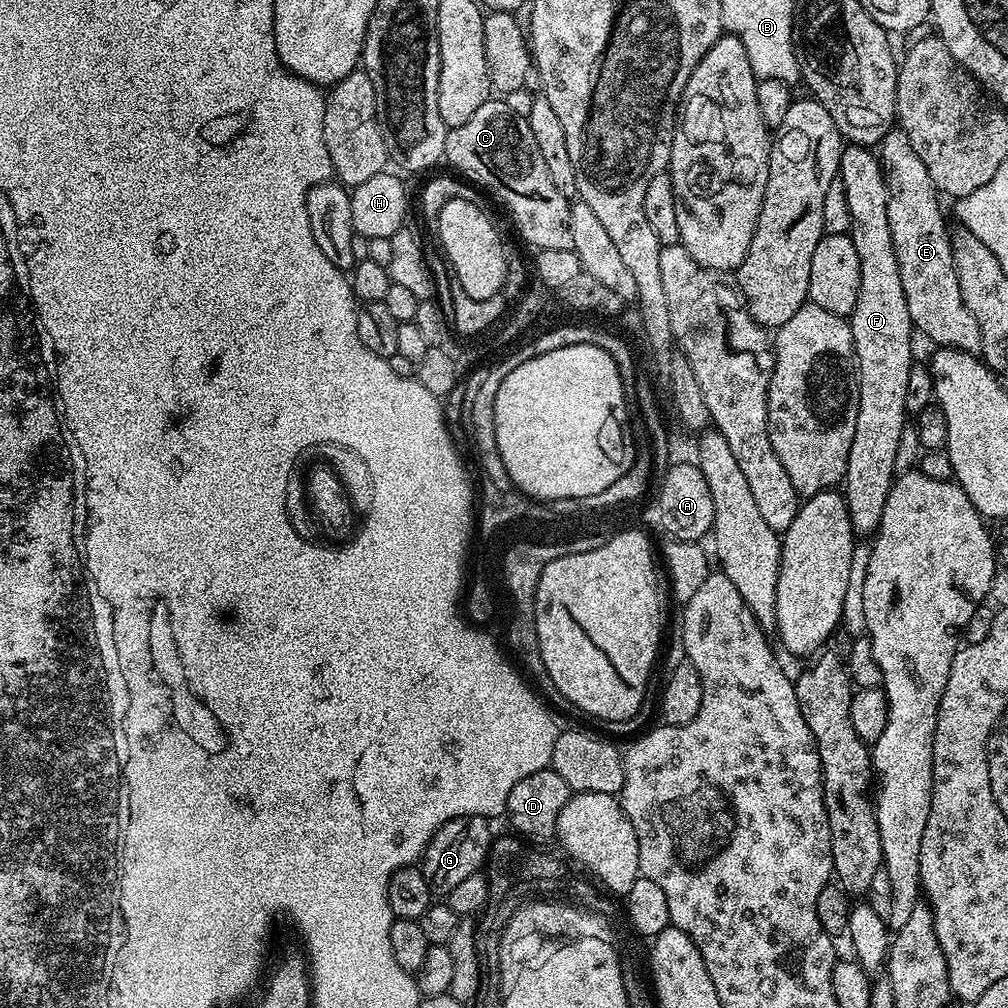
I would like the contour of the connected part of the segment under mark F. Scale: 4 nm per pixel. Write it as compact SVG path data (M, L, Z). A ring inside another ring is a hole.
M848 144L840 154L838 178L846 190L846 206L850 206L852 219L851 237L854 250L858 250L860 285L858 302L854 306L850 323L852 343L856 346L856 394L858 396L858 418L854 422L854 442L850 442L850 458L846 462L846 474L842 481L842 495L848 503L852 531L857 537L868 538L875 533L886 506L886 498L892 489L892 482L898 473L894 457L898 454L898 438L906 427L906 382L910 379L912 336L914 329L910 310L906 306L906 290L902 290L902 274L898 266L898 254L894 254L894 238L890 234L888 217L888 181L886 173L871 147Z

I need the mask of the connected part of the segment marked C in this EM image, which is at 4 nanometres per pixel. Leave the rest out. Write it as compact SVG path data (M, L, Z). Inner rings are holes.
M488 99L462 126L448 129L444 160L452 163L469 184L485 193L488 191L498 203L504 204L521 238L533 244L533 249L572 250L574 234L570 234L569 197L554 186L527 119L500 100L503 99Z

